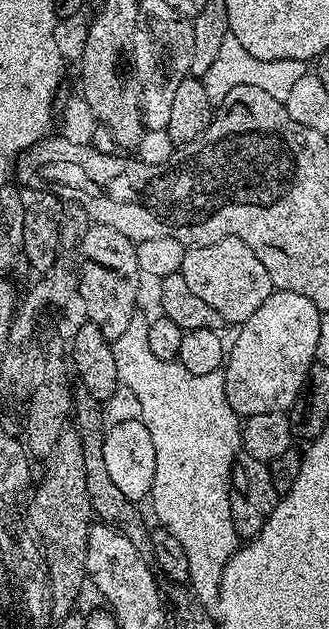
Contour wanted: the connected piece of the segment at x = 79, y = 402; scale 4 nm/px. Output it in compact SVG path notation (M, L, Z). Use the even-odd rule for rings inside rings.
M78 386L72 392L74 406L72 409L72 424L76 429L76 435L84 452L84 471L86 473L86 490L91 501L92 511L95 517L103 524L114 526L117 532L122 532L132 546L143 558L149 557L154 550L154 543L150 541L151 529L146 524L133 501L126 499L115 485L112 478L108 477L108 466L104 463L104 438L106 437L107 425L102 424L103 405L88 390Z

